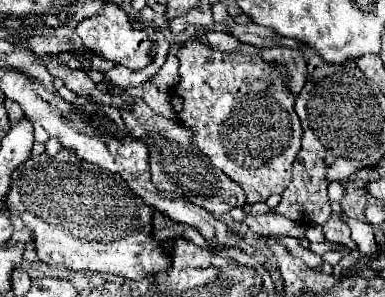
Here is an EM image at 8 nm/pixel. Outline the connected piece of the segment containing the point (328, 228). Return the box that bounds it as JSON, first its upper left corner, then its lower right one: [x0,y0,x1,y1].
[323,214,357,250]

